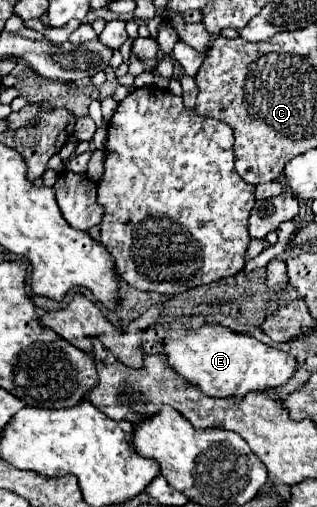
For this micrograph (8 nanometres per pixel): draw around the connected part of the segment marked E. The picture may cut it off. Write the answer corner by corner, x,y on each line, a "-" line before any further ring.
204,324
198,330
188,330
176,338
166,336
162,340
162,348
164,348
164,354
168,358
168,364
172,368
176,368
178,374
186,382
190,382
192,386
196,386
198,390
202,390
208,396
222,396
222,398
224,396
244,396
248,392
258,392
264,388
276,388
280,384
286,384
294,372
294,366
296,366
294,356
290,356
274,346
262,344
250,334
232,332
230,328
226,328
222,324

